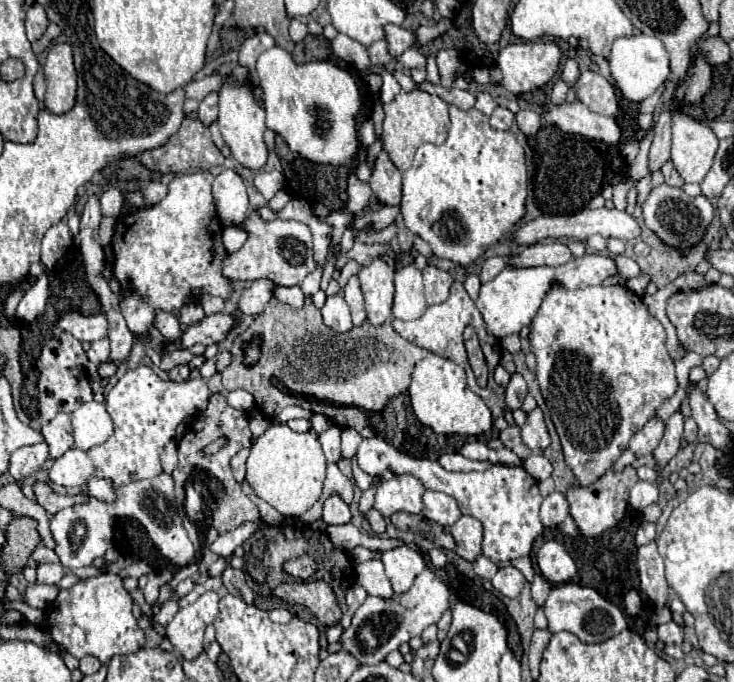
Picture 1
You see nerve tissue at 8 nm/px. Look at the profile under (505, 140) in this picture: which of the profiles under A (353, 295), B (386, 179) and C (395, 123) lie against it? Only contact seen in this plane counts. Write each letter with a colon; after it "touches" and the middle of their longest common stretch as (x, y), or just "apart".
A: apart
B: touches (401, 188)
C: touches (432, 143)

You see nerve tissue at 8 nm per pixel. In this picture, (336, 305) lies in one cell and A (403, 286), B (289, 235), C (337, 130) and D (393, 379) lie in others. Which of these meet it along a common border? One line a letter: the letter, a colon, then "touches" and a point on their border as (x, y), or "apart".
A: apart
B: apart
C: apart
D: touches (330, 327)

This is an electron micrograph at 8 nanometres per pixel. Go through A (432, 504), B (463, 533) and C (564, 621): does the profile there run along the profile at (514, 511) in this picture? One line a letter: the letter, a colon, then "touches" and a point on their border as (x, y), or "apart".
A: touches (447, 495)
B: touches (482, 529)
C: apart

